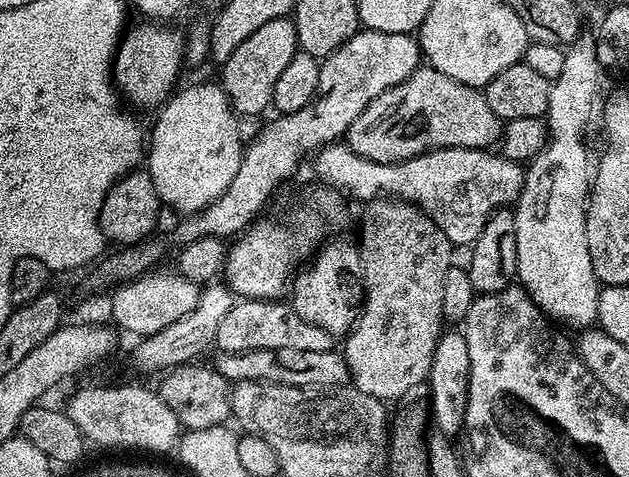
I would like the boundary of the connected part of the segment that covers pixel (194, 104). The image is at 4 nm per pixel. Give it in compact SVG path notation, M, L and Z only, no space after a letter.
M207 82L184 88L176 91L158 111L155 126L151 134L149 132L145 169L160 193L160 201L169 204L182 217L192 217L203 213L228 190L236 178L245 144L241 140L240 119L218 83Z

